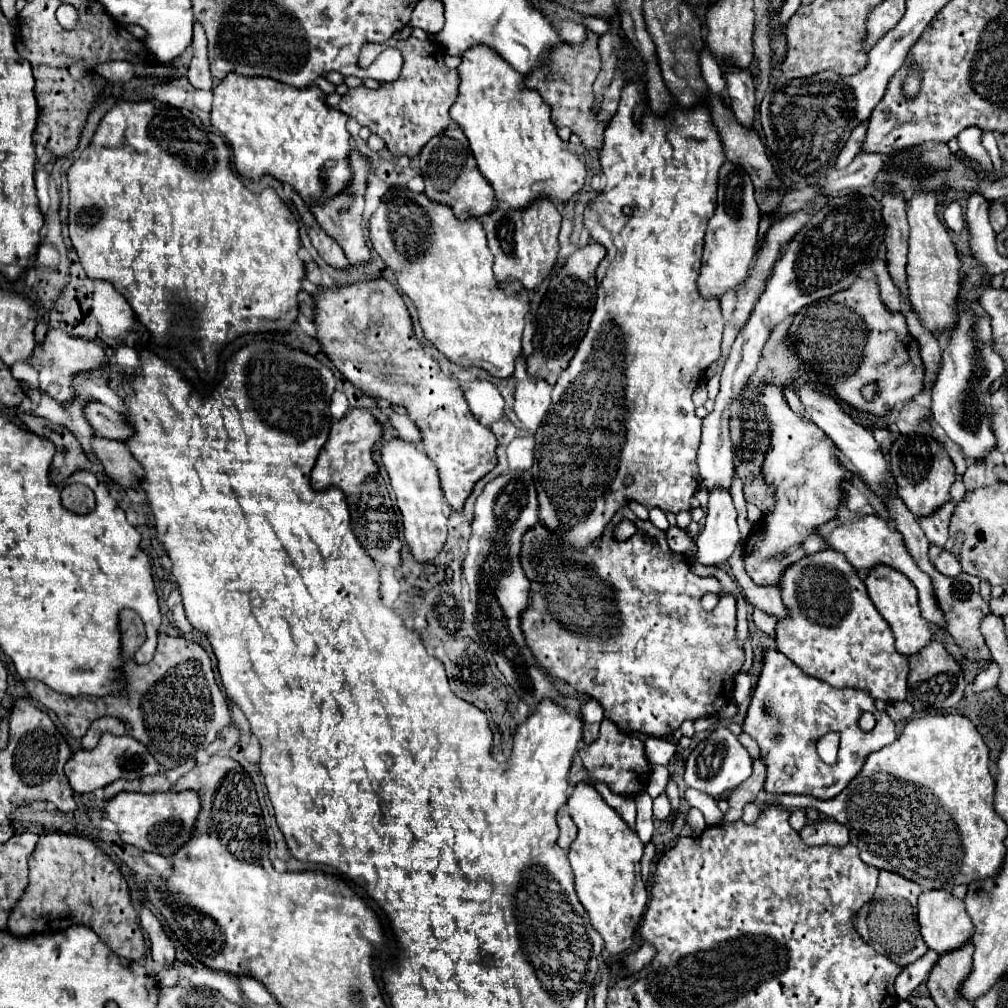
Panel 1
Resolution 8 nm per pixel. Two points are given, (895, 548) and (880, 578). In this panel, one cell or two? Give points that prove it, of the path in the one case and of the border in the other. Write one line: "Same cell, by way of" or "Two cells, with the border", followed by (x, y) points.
Two cells, with the border (870, 570), (874, 570), (878, 566), (887, 566), (906, 575), (918, 591), (918, 604), (921, 615), (931, 625)

